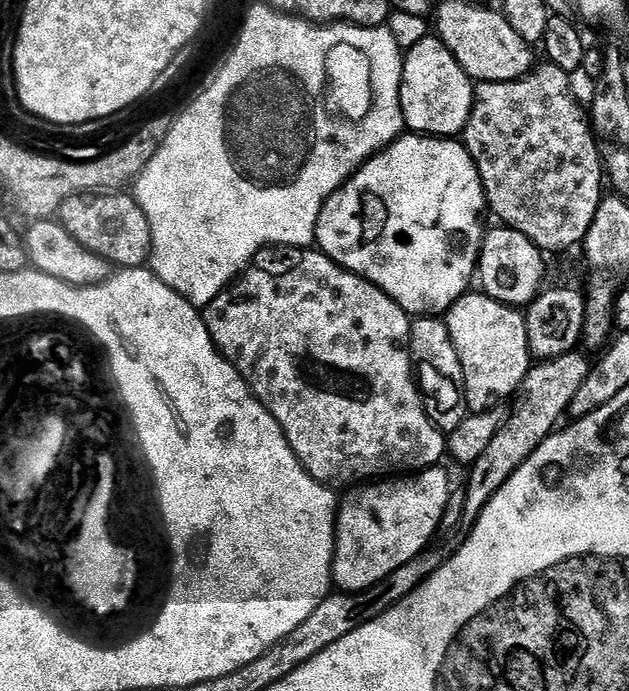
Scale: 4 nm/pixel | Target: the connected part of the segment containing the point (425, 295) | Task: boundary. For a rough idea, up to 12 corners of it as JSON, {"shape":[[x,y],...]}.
{"shape":[[404,134],[322,206],[319,251],[409,317],[478,272],[456,138]]}

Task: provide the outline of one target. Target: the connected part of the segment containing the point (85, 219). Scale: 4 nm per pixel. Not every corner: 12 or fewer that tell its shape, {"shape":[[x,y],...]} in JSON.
{"shape":[[123,191],[66,198],[58,222],[117,269],[152,255],[150,222]]}

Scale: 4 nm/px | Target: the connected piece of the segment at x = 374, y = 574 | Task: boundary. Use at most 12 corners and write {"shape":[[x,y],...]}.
{"shape":[[444,466],[364,482],[336,513],[333,585],[365,592],[441,531]]}

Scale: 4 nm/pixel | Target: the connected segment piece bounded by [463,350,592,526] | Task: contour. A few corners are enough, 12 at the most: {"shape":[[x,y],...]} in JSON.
{"shape":[[573,350],[529,367],[510,415],[471,465],[471,526],[557,431],[592,370]]}

